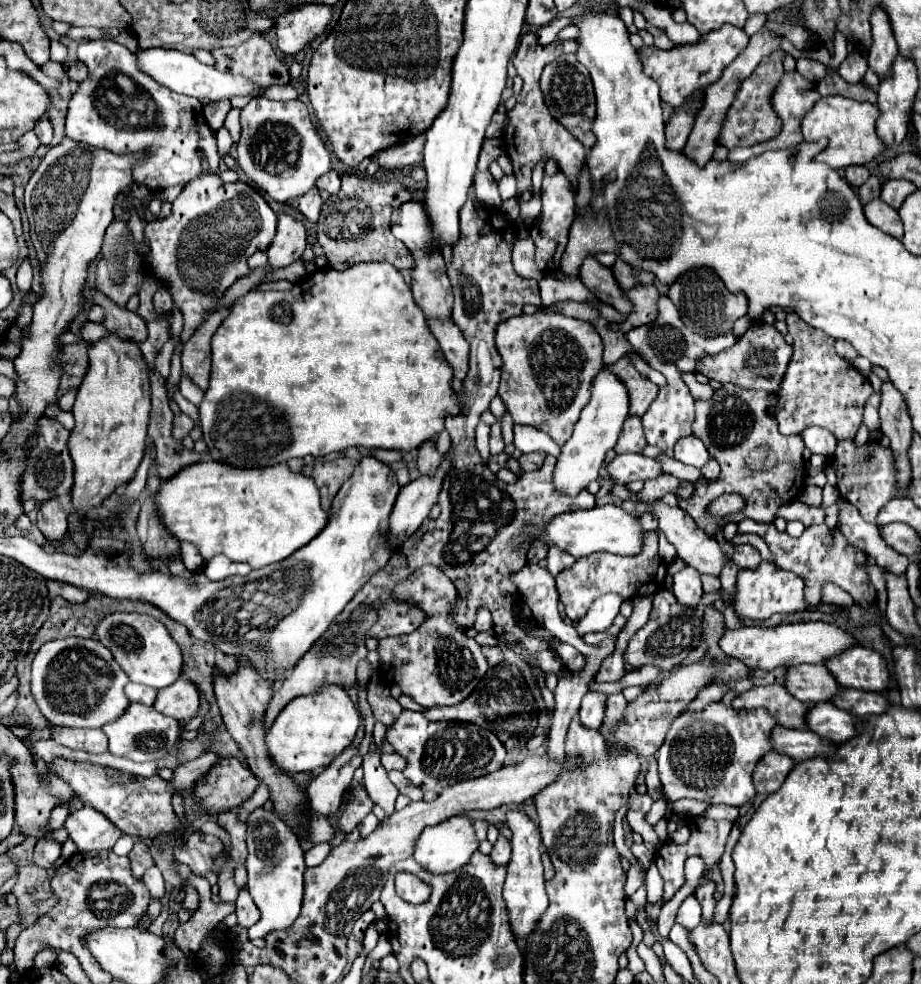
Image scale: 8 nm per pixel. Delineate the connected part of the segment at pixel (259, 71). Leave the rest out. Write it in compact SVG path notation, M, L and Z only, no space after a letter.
M253 33L249 41L237 47L213 49L211 55L215 57L215 69L229 75L243 75L255 81L255 85L285 85L291 79L285 63L261 33Z

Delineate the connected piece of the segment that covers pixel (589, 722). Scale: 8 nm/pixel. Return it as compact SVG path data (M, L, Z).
M589 691L583 701L581 701L581 709L579 709L579 719L583 723L583 727L587 729L599 729L605 717L605 701L607 697L595 691Z

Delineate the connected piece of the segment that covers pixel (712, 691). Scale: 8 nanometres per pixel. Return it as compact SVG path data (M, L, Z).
M715 683L707 685L707 689L703 689L703 693L699 693L699 697L695 701L691 701L691 705L687 705L687 711L701 711L705 705L709 705L713 701L721 701L725 691L727 691L725 687L719 687Z

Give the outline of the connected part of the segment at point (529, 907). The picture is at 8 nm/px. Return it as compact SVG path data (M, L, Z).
M509 811L507 825L513 831L511 847L513 855L507 865L507 879L503 885L503 899L507 903L509 925L517 939L527 939L535 925L539 925L539 917L543 917L547 909L547 893L545 893L545 879L543 879L543 865L541 865L541 833L539 825L525 813Z

